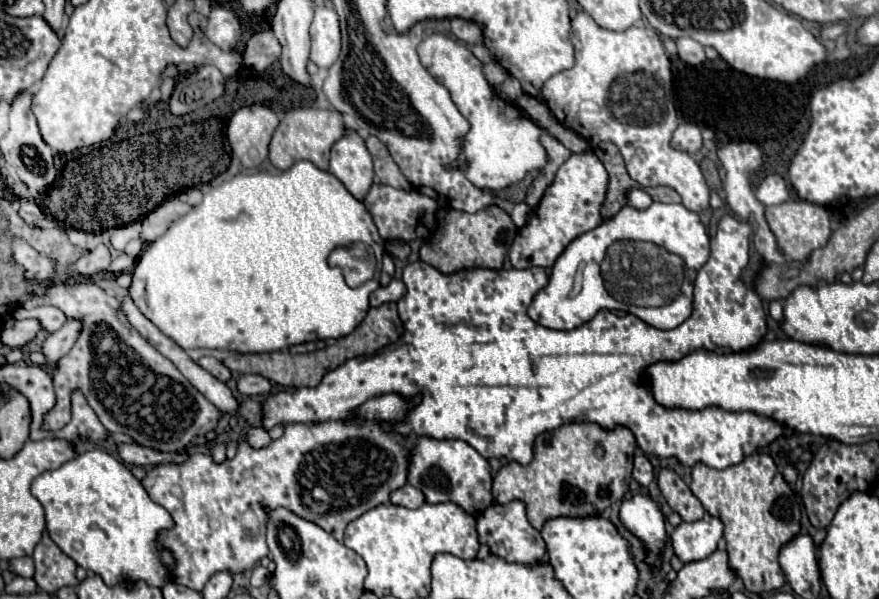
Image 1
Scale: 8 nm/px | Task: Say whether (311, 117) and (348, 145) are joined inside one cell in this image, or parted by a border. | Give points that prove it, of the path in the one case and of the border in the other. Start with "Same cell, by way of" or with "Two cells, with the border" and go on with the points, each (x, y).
Two cells, with the border (328, 170), (332, 147), (340, 139), (342, 139), (343, 134), (346, 134), (348, 127)

